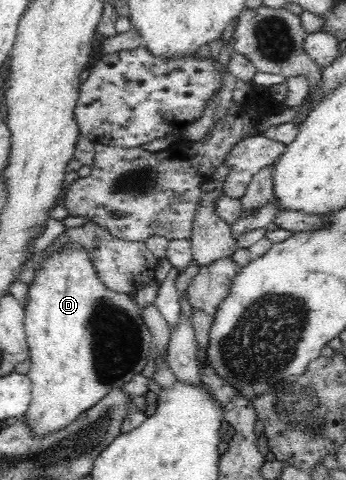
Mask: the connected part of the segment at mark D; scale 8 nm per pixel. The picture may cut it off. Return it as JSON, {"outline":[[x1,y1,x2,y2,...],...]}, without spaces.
{"outline":[[67,247,67,249,59,249,49,253,47,259,43,259,43,263,39,263,39,269,35,269,34,280,29,284,27,299,25,303,25,319,24,329,27,334,27,344,29,344,29,359,31,367,28,371,28,377,31,380,32,398,26,412,20,415,26,419,27,428,30,428,32,437,46,437,51,433,56,433,59,429,63,429,70,425,81,416,81,413,94,407,115,387,123,387,125,383,129,383,134,375,141,373,145,365,147,365,147,357,150,355,150,347,152,336,149,328,145,325,144,319,141,316,141,311,137,309,135,296,127,293,115,292,112,289,107,289,106,285,99,279,95,271,90,253,80,247]]}

